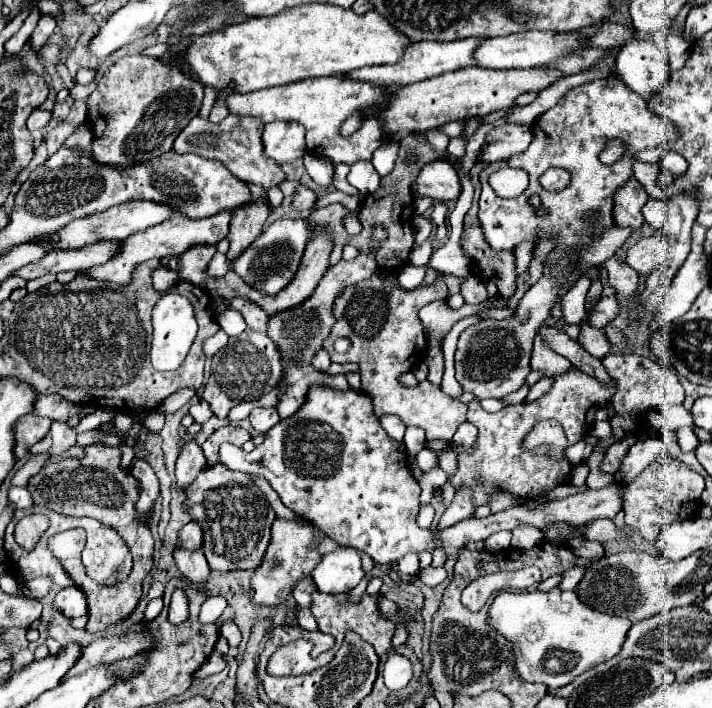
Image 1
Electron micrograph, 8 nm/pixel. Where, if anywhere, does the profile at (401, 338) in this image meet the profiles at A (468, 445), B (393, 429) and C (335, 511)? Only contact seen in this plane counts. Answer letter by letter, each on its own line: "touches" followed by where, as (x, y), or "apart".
A: touches (457, 429)
B: touches (395, 416)
C: touches (372, 406)

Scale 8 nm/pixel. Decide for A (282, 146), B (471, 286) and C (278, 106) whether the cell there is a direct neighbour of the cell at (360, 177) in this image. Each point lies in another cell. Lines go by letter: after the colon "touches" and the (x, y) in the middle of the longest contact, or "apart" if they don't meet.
A: apart
B: apart
C: touches (360, 160)

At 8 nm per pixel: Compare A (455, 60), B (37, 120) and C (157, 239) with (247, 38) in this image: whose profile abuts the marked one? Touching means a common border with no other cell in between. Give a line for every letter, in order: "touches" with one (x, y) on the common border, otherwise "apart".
A: touches (382, 64)
B: apart
C: apart

